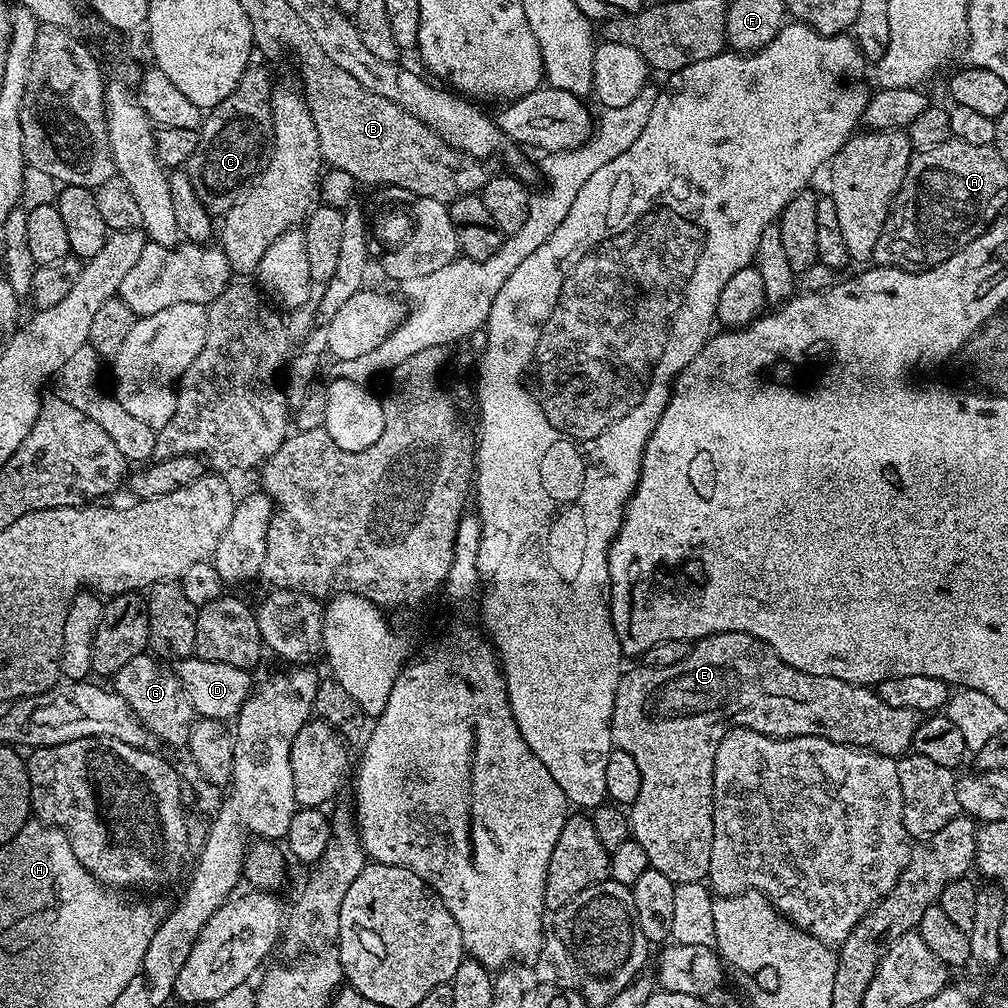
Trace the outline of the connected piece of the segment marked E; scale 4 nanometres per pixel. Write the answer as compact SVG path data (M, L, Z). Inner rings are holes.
M719 632L713 636L706 636L703 640L697 640L689 647L686 658L682 658L682 662L674 662L674 666L666 666L665 668L646 668L637 666L632 673L621 675L620 685L616 688L616 697L614 698L614 714L612 715L612 743L615 747L621 748L626 754L630 754L630 758L634 758L634 763L638 766L639 773L642 774L642 786L638 789L638 798L630 805L630 836L638 842L638 846L642 846L642 850L646 850L646 858L648 859L649 868L658 870L658 874L666 874L666 878L670 878L672 884L698 884L708 880L708 871L710 870L711 844L714 838L714 806L712 805L712 787L714 786L714 754L718 754L718 742L722 742L726 726L728 728L752 728L756 732L761 732L767 736L821 736L830 742L838 742L839 744L848 744L851 748L866 748L869 752L877 752L880 756L890 756L899 758L909 751L912 747L912 739L914 738L914 730L918 730L921 713L914 708L899 708L898 706L886 706L886 702L882 702L882 698L871 687L851 684L845 680L838 678L830 678L829 676L819 676L818 674L806 674L802 670L794 670L794 666L790 666L786 662L782 662L782 658L778 658L778 654L774 654L774 650L766 643L759 640L756 636L751 636L745 632Z

